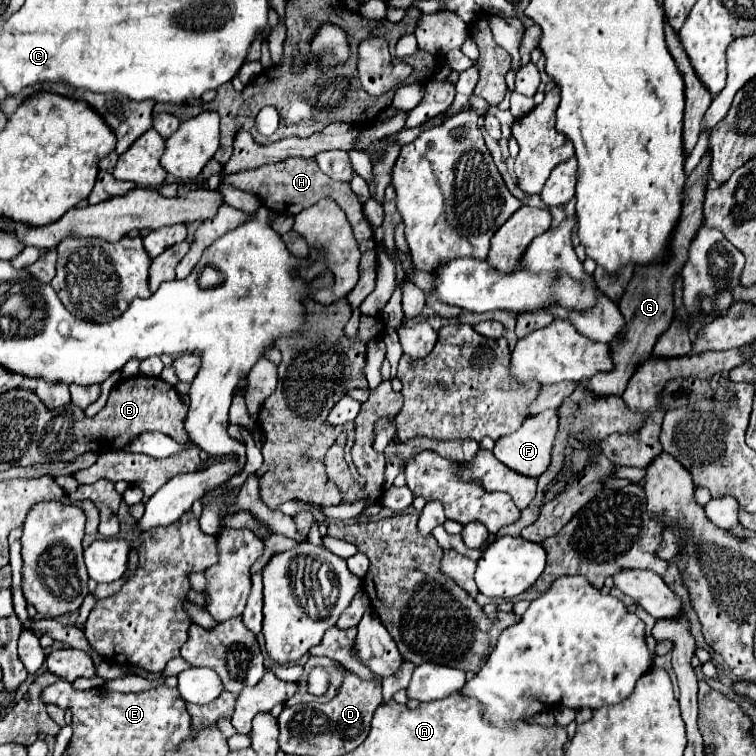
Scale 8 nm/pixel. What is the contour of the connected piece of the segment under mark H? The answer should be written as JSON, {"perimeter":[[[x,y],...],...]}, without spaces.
{"perimeter":[[[285,159],[281,163],[275,163],[275,165],[265,165],[265,167],[259,167],[259,169],[251,169],[251,171],[245,171],[245,173],[235,173],[235,175],[225,175],[225,185],[231,185],[235,189],[241,189],[241,191],[251,191],[251,193],[257,193],[261,199],[263,199],[263,205],[267,205],[273,213],[277,215],[297,215],[301,213],[303,209],[315,205],[317,201],[325,199],[325,197],[331,197],[337,201],[337,205],[347,213],[347,219],[353,227],[353,233],[355,233],[355,239],[361,247],[361,265],[359,265],[359,271],[361,271],[361,279],[359,283],[355,285],[353,293],[347,295],[349,303],[353,309],[357,309],[361,305],[361,301],[375,289],[375,267],[377,267],[377,247],[375,247],[375,239],[373,239],[373,229],[369,225],[369,221],[365,219],[363,215],[363,205],[361,201],[357,199],[357,195],[353,193],[351,185],[349,183],[337,183],[333,181],[331,177],[327,177],[319,165],[315,163],[315,159]]]}

